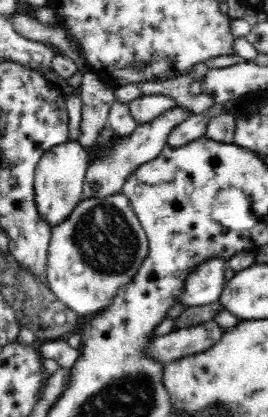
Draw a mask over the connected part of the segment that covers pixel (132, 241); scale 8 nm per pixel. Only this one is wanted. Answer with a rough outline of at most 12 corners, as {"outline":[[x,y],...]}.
{"outline":[[123,194],[52,227],[46,280],[79,316],[111,303],[147,257]]}

